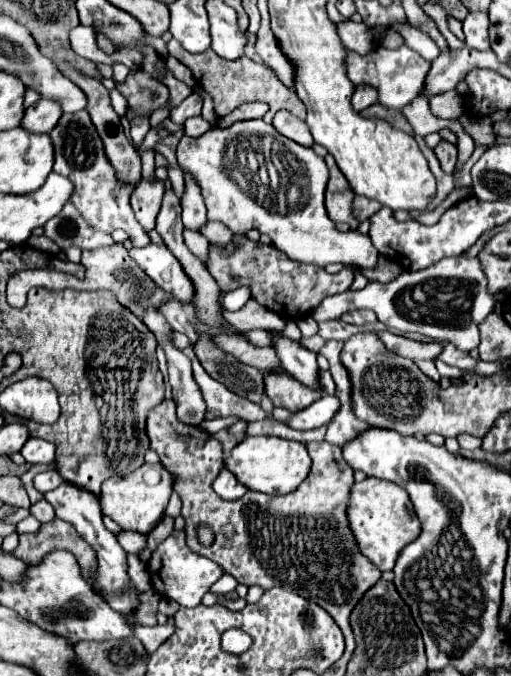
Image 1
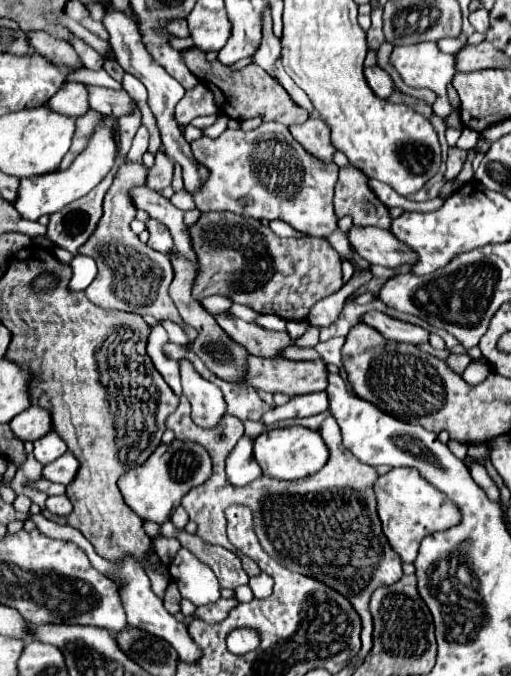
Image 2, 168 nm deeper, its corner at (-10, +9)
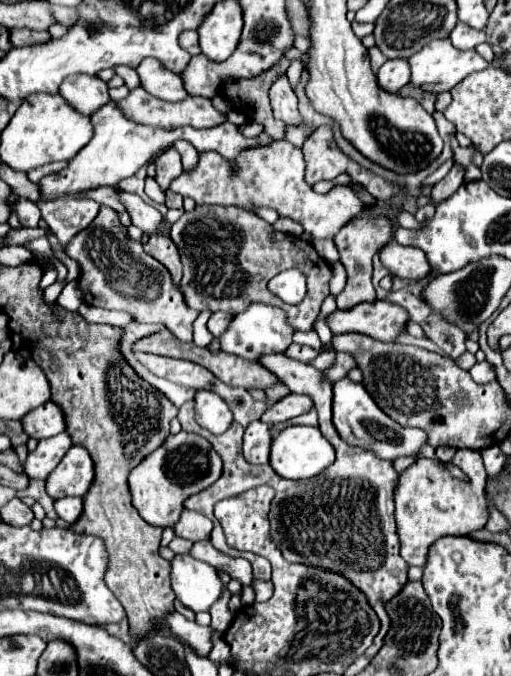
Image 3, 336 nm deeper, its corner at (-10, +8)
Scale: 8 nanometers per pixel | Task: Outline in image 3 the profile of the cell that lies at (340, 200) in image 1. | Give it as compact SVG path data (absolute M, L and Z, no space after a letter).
M362 217L362 219L356 219L352 223L346 223L338 231L334 241L336 241L336 247L340 251L340 261L346 267L346 273L348 273L346 287L336 297L338 309L352 309L354 305L364 303L364 301L376 301L376 293L374 293L374 287L372 287L372 257L380 249L380 245L384 241L388 241L390 237L392 237L392 227L390 227L390 221L386 221L386 219Z

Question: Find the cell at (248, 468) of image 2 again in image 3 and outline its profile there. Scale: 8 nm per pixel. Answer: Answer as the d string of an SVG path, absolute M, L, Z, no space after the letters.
M254 421L246 427L244 433L244 457L248 463L268 463L272 433L270 425Z

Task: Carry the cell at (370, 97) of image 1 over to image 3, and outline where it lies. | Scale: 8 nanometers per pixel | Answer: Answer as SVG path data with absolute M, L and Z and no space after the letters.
M406 59L386 61L378 71L378 83L386 91L400 91L404 85L410 83L410 63Z

